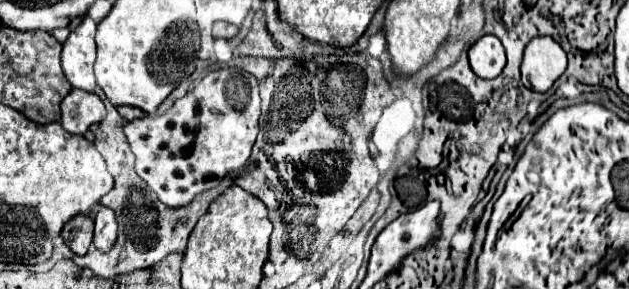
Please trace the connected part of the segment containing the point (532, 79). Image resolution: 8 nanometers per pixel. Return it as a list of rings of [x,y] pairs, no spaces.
[[[539,36],[533,38],[523,56],[521,64],[521,80],[525,88],[533,92],[547,92],[555,80],[567,68],[567,54],[557,44],[557,40]]]

